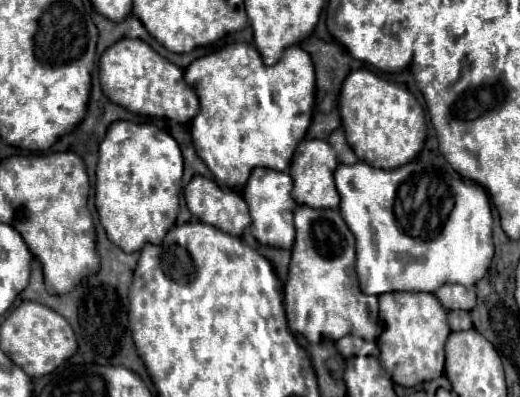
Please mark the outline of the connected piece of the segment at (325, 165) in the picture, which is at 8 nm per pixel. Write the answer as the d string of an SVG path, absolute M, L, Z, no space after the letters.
M302 140L294 152L294 160L292 160L292 180L294 180L294 190L292 190L292 198L298 204L306 204L312 208L338 208L340 204L340 194L334 186L334 170L338 166L338 158L336 152L332 150L332 146L324 140Z

